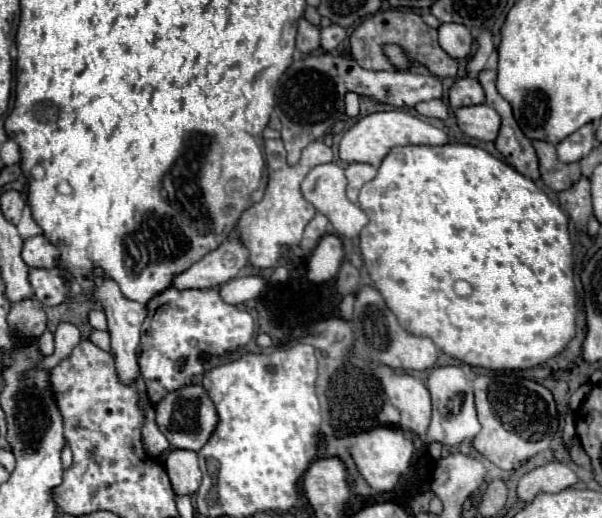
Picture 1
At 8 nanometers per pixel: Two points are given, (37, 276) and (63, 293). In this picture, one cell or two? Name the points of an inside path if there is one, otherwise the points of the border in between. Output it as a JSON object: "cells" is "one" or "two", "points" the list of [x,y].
{"cells":"one","points":[[45,276],[54,291]]}

